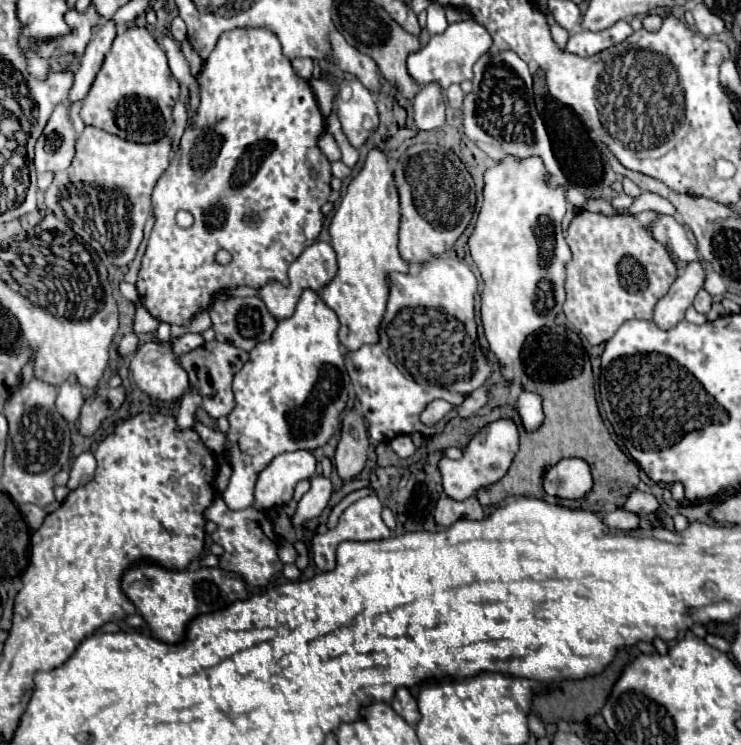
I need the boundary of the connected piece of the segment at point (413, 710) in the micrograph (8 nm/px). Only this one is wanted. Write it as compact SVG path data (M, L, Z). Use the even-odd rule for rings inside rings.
M401 687L397 693L395 693L395 699L391 701L391 707L409 723L409 725L417 725L419 719L421 719L421 713L417 709L417 701L413 699L413 695Z

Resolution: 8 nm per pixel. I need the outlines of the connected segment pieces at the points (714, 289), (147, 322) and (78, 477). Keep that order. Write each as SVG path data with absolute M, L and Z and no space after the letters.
M711 269L705 271L705 291L711 293L711 295L723 295L725 293L723 279L715 271L711 271Z
M143 305L137 309L133 323L135 323L133 329L135 329L137 335L139 335L139 333L153 333L153 331L159 327L159 321L157 321L155 317L151 317L151 315L145 311Z
M85 451L85 453L81 453L73 461L73 465L71 465L71 477L67 481L67 487L69 489L77 489L79 485L91 481L93 473L95 473L95 457L93 457L91 451Z

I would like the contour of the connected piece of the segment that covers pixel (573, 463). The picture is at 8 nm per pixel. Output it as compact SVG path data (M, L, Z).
M561 459L543 479L547 495L563 499L579 499L591 491L591 469L583 459Z

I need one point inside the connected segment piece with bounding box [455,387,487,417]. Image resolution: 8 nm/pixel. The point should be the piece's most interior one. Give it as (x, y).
(474, 402)

